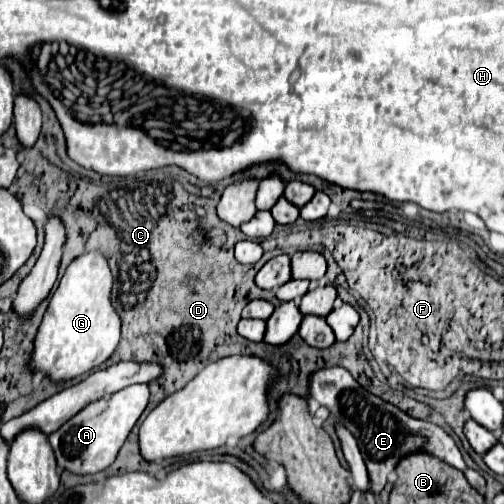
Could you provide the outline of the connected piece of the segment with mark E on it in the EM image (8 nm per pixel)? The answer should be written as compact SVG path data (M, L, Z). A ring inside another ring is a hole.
M334 366L314 372L310 380L310 394L320 406L326 406L330 414L358 440L360 452L368 466L372 492L378 494L386 486L390 472L394 472L398 466L398 460L410 452L426 452L444 462L444 438L452 438L444 428L412 418L394 404L388 404L380 396L370 394L350 376L350 372L346 372L346 368Z

